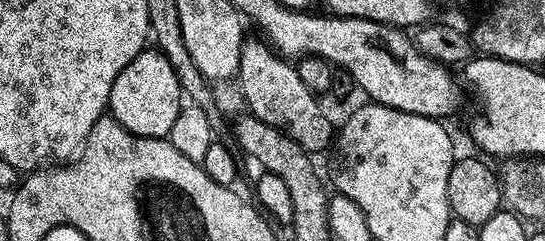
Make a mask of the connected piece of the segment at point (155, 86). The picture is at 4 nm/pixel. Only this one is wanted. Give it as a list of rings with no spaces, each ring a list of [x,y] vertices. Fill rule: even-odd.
[[[147,48],[138,53],[136,60],[132,60],[128,64],[128,68],[124,68],[124,72],[120,72],[120,76],[116,76],[116,84],[112,84],[108,110],[123,128],[136,136],[166,138],[172,132],[172,124],[175,123],[176,116],[180,115],[183,105],[182,82],[178,79],[173,64],[160,51]]]

